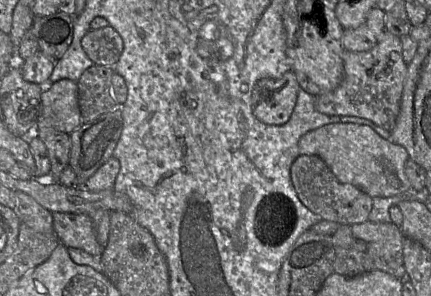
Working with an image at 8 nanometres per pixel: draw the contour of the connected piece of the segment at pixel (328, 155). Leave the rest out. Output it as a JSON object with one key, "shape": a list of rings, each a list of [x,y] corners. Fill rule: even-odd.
{"shape":[[[325,125],[303,135],[298,148],[301,155],[316,155],[322,159],[341,183],[351,184],[372,198],[392,197],[412,190],[405,174],[405,164],[409,160],[407,150],[382,138],[368,126]]]}

